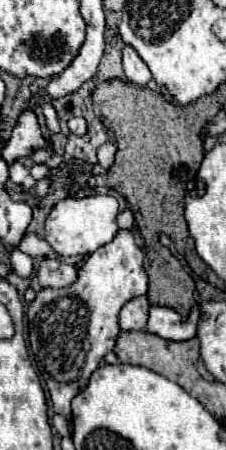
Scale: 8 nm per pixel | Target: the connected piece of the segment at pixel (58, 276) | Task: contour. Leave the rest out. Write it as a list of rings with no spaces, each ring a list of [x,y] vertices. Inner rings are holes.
[[[43,259],[37,269],[39,285],[53,287],[53,289],[67,287],[67,285],[75,283],[75,275],[77,275],[77,267],[57,261],[57,259]]]

